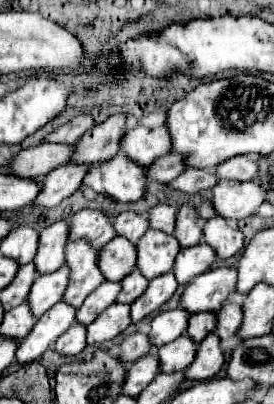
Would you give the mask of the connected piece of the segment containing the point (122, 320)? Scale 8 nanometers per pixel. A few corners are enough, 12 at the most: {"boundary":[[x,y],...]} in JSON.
{"boundary":[[112,304],[88,326],[88,344],[130,326],[130,304]]}

